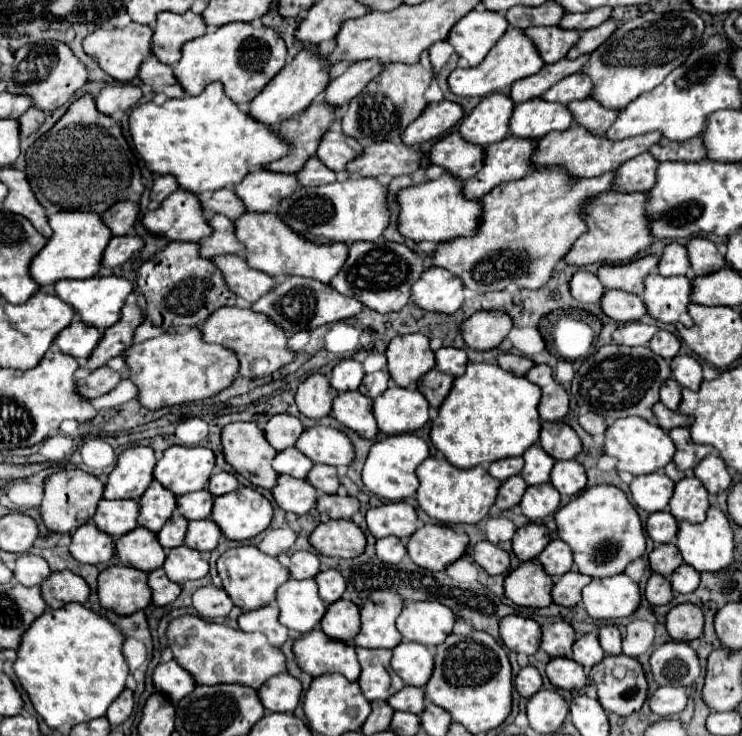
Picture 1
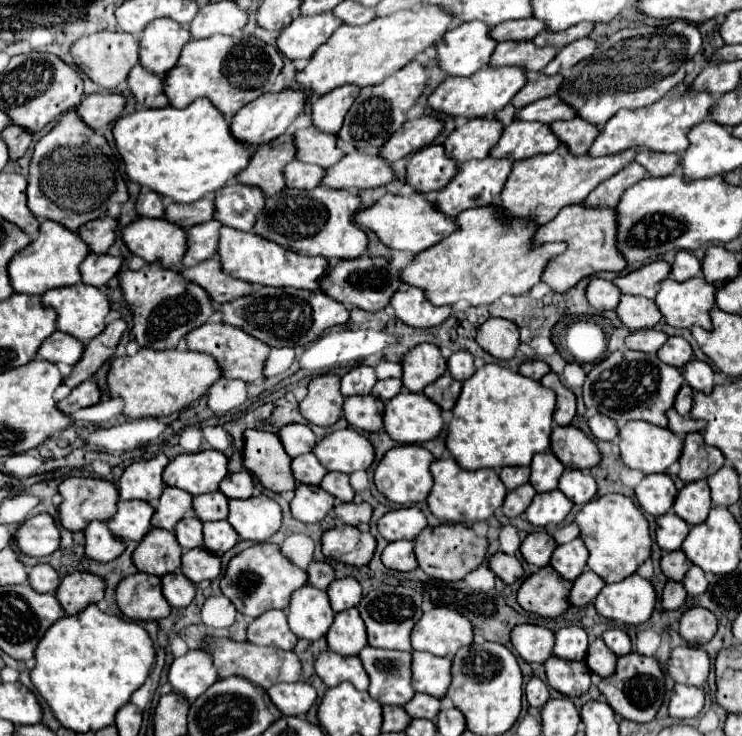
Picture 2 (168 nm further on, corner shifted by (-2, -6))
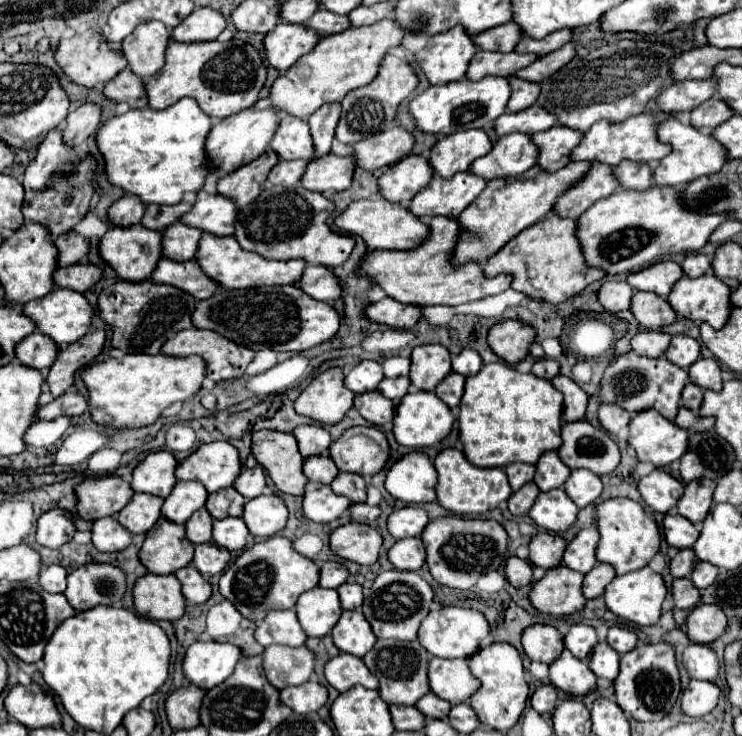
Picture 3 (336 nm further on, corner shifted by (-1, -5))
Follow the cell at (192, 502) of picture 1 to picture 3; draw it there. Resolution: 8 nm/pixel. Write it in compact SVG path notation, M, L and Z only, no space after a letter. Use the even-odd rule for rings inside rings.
M228 487L228 489L220 489L216 493L210 493L208 501L206 501L206 509L214 519L240 517L244 503L246 503L246 499L234 487Z

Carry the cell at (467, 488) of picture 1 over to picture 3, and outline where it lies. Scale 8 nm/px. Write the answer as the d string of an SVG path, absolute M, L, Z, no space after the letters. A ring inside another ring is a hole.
M444 449L436 455L434 467L438 471L438 483L436 483L436 501L444 509L456 513L456 515L482 515L490 509L496 509L498 503L506 501L512 495L512 489L508 485L508 479L504 475L504 469L480 469L468 463L464 453L460 449Z

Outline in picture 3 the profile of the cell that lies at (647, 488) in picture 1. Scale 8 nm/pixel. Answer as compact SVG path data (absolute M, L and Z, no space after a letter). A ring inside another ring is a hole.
M654 469L650 475L640 479L638 491L650 509L668 513L676 507L680 495L684 493L684 485L670 473Z

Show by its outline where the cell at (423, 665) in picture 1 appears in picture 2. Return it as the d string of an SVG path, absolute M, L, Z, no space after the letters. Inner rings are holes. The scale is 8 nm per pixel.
M413 652L413 688L435 698L443 698L449 688L451 658L431 656L429 652Z

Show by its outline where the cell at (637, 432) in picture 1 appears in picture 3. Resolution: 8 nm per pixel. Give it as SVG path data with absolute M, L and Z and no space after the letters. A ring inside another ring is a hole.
M640 411L630 421L628 445L634 447L638 461L648 461L660 469L684 455L688 431L676 427L658 411Z

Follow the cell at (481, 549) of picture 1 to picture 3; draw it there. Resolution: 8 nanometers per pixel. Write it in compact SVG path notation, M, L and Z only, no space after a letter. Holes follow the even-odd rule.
M508 557L504 563L504 573L506 579L512 587L522 587L532 583L532 567L530 563L518 559L518 557Z

